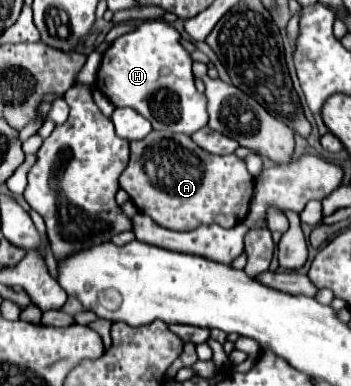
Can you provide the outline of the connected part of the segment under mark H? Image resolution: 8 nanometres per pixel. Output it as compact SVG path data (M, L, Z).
M144 20L134 32L116 38L110 44L110 48L104 52L104 58L96 76L96 88L102 94L106 94L114 106L128 106L128 108L134 108L138 114L146 116L154 130L180 132L190 136L208 124L206 96L200 94L194 86L192 56L180 44L178 30L166 24L164 20Z

